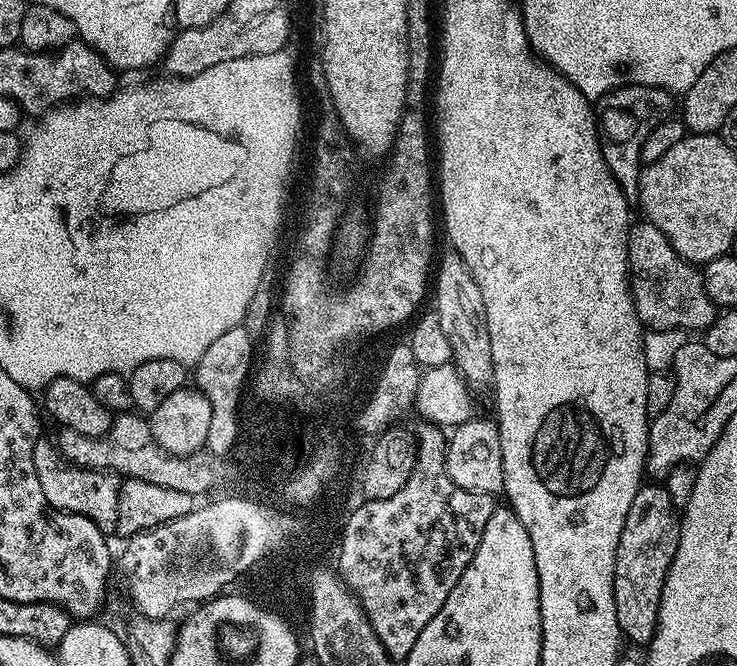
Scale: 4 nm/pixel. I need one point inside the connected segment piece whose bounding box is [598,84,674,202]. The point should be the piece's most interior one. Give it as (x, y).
(626, 115)

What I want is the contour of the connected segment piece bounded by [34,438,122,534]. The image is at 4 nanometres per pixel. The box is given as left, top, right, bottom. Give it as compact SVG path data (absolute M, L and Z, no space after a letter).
M41 438L34 446L34 474L38 474L42 494L46 494L46 502L51 508L85 516L105 534L115 533L121 477L110 472L100 472L96 468L80 468L76 464L69 464L60 449L48 438Z

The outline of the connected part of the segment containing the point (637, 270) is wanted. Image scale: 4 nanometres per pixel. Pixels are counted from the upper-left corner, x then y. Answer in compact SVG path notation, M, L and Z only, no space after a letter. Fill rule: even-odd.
M647 222L633 223L628 237L628 270L632 285L632 301L641 325L645 329L703 330L712 325L718 315L710 294L706 294L703 275L697 265L684 260L670 246L666 234Z

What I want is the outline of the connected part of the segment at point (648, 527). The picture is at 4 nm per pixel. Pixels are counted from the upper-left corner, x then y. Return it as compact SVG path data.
M645 483L638 494L634 494L630 514L626 514L626 526L622 526L622 538L614 562L614 606L618 610L618 626L625 641L633 640L641 646L652 643L662 586L668 568L674 562L679 537L680 516L676 505L670 502L670 494L659 483Z

